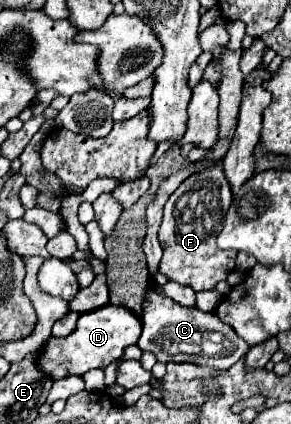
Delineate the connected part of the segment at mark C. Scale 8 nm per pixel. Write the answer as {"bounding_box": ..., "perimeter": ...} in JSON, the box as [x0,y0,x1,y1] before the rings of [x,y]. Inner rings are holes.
{"bounding_box":[137,289,249,369],"perimeter":[[[147,289],[147,309],[143,309],[143,333],[137,341],[143,351],[155,353],[161,363],[197,363],[215,369],[229,369],[233,363],[243,359],[249,345],[215,313],[201,311],[199,307],[185,307],[169,297],[159,297]]]}

